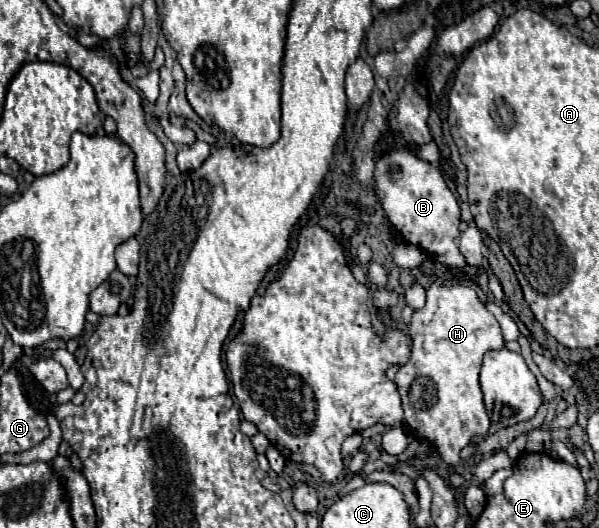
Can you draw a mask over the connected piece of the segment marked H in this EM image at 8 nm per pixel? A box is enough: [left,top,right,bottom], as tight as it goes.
[394,284,504,468]

